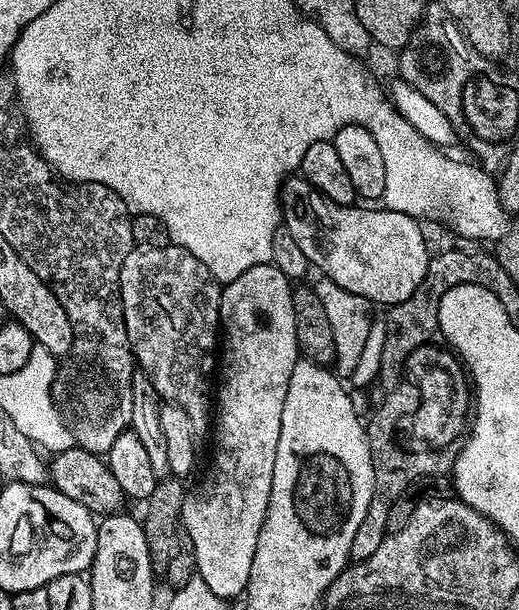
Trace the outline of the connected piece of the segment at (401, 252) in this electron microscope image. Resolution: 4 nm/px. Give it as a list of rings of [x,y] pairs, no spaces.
[[[292,175],[286,179],[284,186],[281,189],[281,207],[282,207],[282,222],[286,227],[291,237],[298,242],[299,249],[302,249],[303,253],[306,254],[309,263],[319,272],[324,278],[331,280],[333,283],[339,285],[340,288],[345,289],[347,292],[356,293],[368,300],[370,304],[383,307],[390,307],[395,304],[402,303],[411,297],[411,293],[419,287],[423,281],[423,277],[426,276],[427,269],[429,268],[429,260],[431,258],[431,250],[429,251],[427,247],[427,241],[425,235],[421,229],[422,224],[420,220],[411,217],[409,214],[399,213],[398,211],[391,210],[386,207],[379,207],[379,209],[367,209],[361,207],[365,205],[343,206],[339,205],[337,202],[331,201],[327,197],[323,197],[322,194],[318,193],[310,183],[306,182],[300,176]]]

